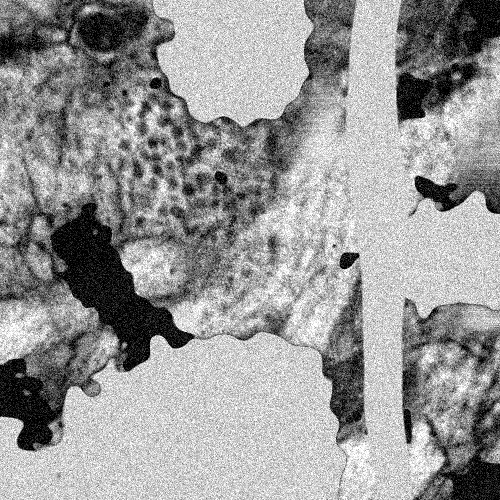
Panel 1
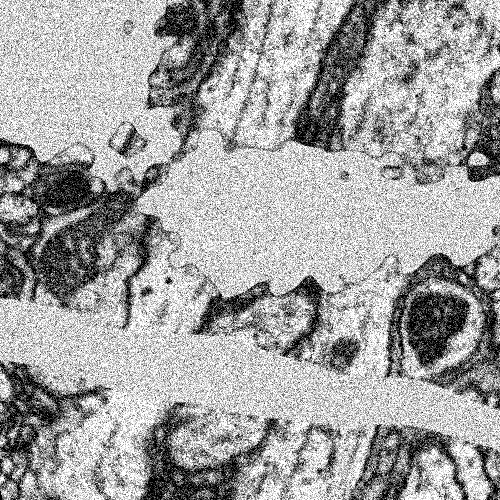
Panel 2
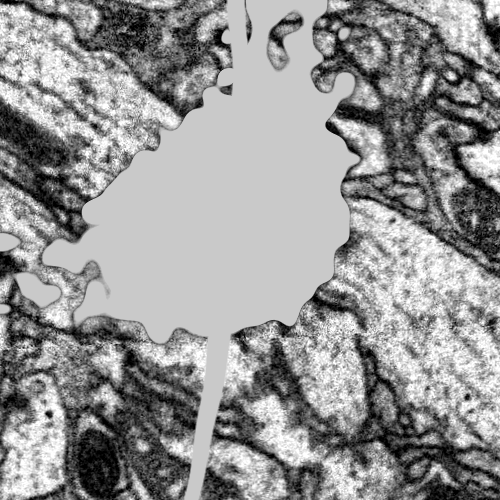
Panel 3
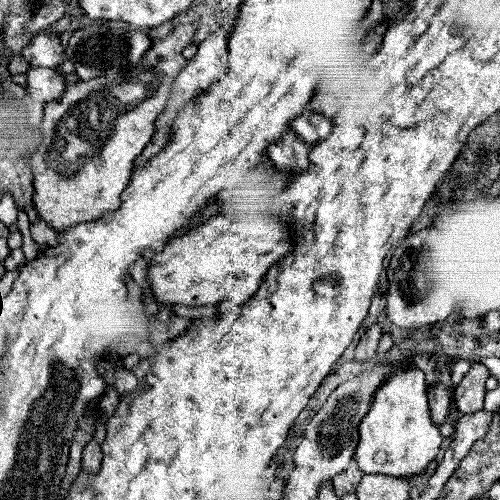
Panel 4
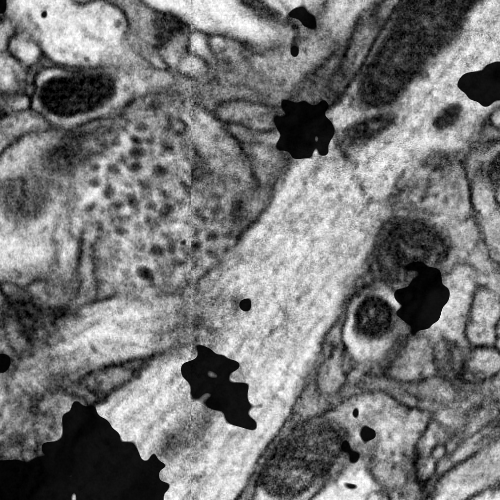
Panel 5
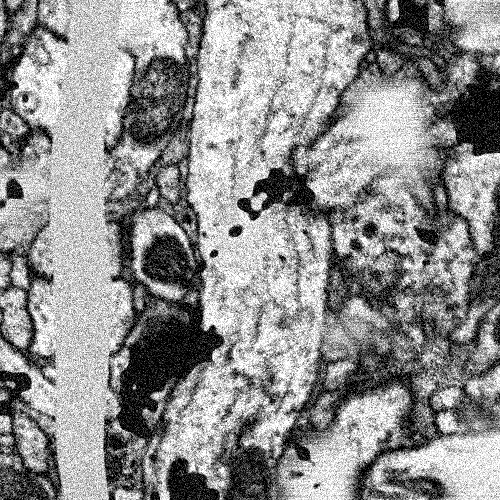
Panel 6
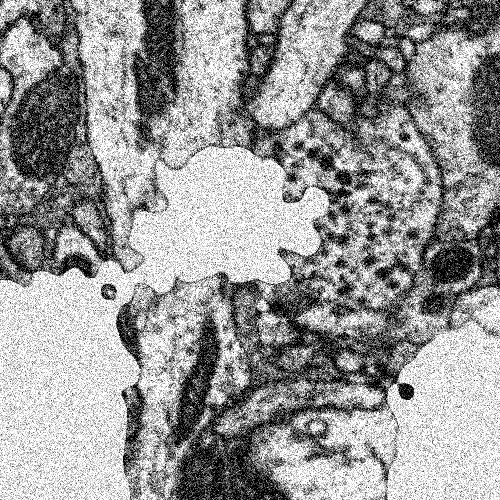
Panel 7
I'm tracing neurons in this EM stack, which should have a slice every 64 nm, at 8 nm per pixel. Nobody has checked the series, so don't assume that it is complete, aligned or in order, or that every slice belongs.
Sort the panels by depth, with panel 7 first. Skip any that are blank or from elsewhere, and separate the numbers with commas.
7, 1, 5, 6, 3, 4, 2

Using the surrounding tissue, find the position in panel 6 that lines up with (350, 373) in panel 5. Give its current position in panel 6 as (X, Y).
(158, 202)

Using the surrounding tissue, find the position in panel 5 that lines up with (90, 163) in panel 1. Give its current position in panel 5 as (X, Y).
(47, 228)

